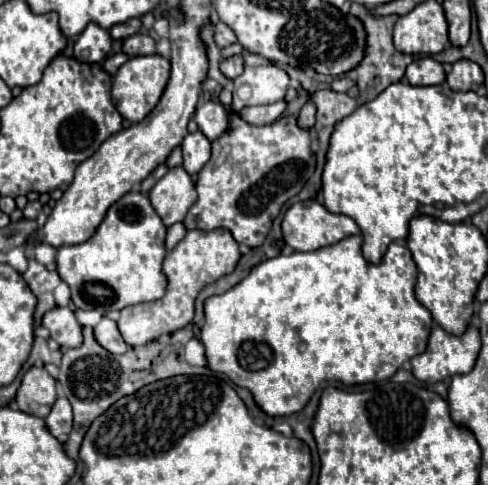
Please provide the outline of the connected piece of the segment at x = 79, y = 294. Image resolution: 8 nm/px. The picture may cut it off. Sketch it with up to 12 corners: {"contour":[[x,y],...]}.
{"contour":[[127,192],[57,272],[83,310],[165,294],[165,226]]}

